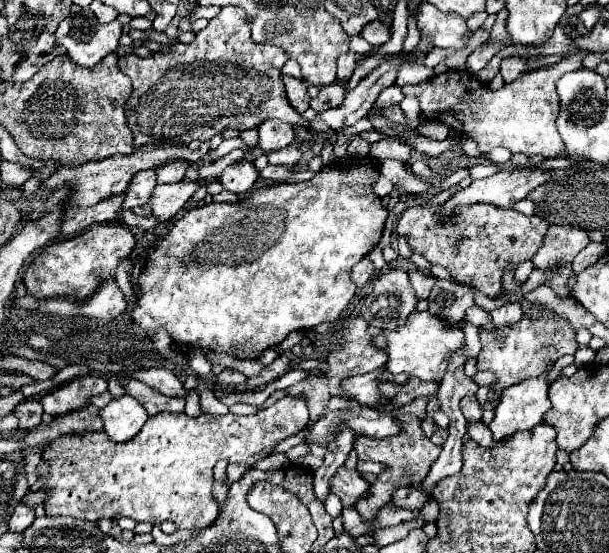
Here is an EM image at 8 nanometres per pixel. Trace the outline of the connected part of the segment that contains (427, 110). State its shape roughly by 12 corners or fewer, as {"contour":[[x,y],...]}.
{"contour":[[581,54],[499,90],[463,70],[403,86],[423,116],[475,140],[553,158],[555,80]]}

